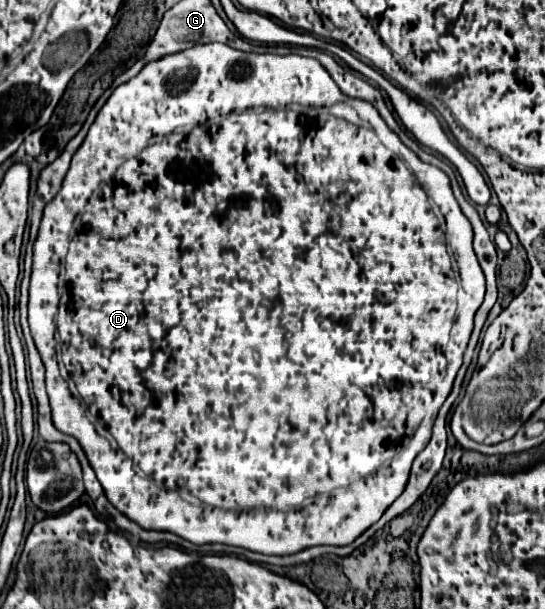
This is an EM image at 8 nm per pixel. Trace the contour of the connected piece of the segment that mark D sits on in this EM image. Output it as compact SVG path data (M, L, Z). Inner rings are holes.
M210 43L210 45L194 45L194 47L190 47L190 49L186 49L186 51L180 51L180 53L174 53L174 55L168 55L168 57L164 57L164 59L158 59L158 61L154 61L154 63L148 63L148 65L144 65L144 69L142 69L142 71L140 71L140 73L138 73L138 75L136 75L136 77L132 77L132 79L130 79L130 81L126 81L126 83L122 83L122 85L120 85L120 87L116 87L116 89L114 89L114 93L112 93L112 95L110 95L110 99L108 99L108 101L106 101L106 103L104 103L104 107L102 107L102 109L100 109L100 113L98 113L98 115L96 115L96 121L94 121L94 123L92 123L92 127L90 127L90 131L88 131L88 135L86 135L86 139L84 139L84 143L82 143L82 145L80 145L80 149L78 149L78 151L76 151L76 155L74 155L74 159L72 159L72 163L70 163L70 169L68 169L68 173L66 173L66 179L64 179L64 183L62 183L62 189L60 189L60 193L58 193L58 195L56 195L56 199L54 199L54 201L50 201L50 203L48 203L48 205L46 205L46 209L44 209L44 217L42 217L42 223L40 223L40 231L38 231L38 236L37 236L37 239L36 239L36 241L35 241L35 242L34 242L34 257L32 257L32 277L30 277L30 301L28 301L28 321L30 321L30 331L32 331L32 337L34 337L34 343L36 343L36 349L38 349L38 353L40 353L40 357L42 357L42 363L44 363L44 367L46 367L46 389L48 389L48 397L50 397L50 407L52 407L52 423L54 423L54 427L56 427L56 429L58 429L58 431L62 431L62 433L66 433L66 435L72 435L72 437L74 437L74 439L76 439L76 441L78 441L78 443L80 443L80 445L82 445L82 449L84 449L84 453L86 453L86 457L88 457L88 461L90 461L90 465L92 465L92 469L94 469L94 473L96 473L96 477L98 477L98 481L100 481L100 485L102 485L102 489L104 489L104 493L106 493L106 499L108 499L108 501L110 501L110 503L112 503L112 505L114 505L114 507L116 507L116 509L118 509L118 511L120 511L120 513L122 513L122 515L126 515L126 517L128 517L128 519L132 519L132 521L134 521L134 523L138 523L138 525L140 525L140 527L142 527L142 529L154 529L154 531L168 531L168 533L174 533L174 535L178 535L178 537L182 537L182 539L186 539L186 541L190 541L190 543L196 543L196 545L204 545L204 543L222 543L222 545L234 545L234 547L242 547L242 549L250 549L250 551L254 551L254 553L264 553L264 555L292 555L292 553L298 553L298 551L304 551L304 549L308 549L308 547L314 547L314 545L340 545L340 547L344 547L344 545L350 545L350 543L354 543L354 539L356 539L356 537L358 537L358 535L362 535L362 533L364 533L364 531L366 531L366 529L368 529L368 527L370 527L370 525L374 525L374 523L376 523L376 521L378 521L378 519L380 519L380 517L382 517L382 513L384 513L384 511L386 511L386 509L388 509L388 507L390 507L390 505L392 505L392 503L394 503L394 501L396 501L396 499L398 499L398 497L400 497L400 495L402 495L402 491L404 491L404 487L406 487L406 483L408 483L408 475L410 475L410 465L412 465L412 461L414 461L414 449L416 449L416 455L418 455L418 453L420 453L420 451L422 451L422 449L424 449L424 447L426 447L426 443L428 443L428 441L430 441L430 438L431 438L431 435L432 435L432 425L434 425L434 419L436 419L436 415L438 415L438 409L440 409L440 407L442 407L442 403L444 403L444 401L446 401L446 397L448 397L448 395L450 395L450 392L451 392L451 391L452 391L452 385L453 385L453 383L454 383L454 380L455 380L455 377L456 377L456 375L457 375L457 372L458 372L458 370L459 370L459 368L460 368L460 367L461 367L461 365L462 365L462 362L463 362L463 355L464 355L464 352L465 352L465 350L466 350L466 348L467 348L467 345L468 345L468 341L469 341L469 339L470 339L470 336L471 336L471 333L472 333L472 330L473 330L473 326L474 326L474 325L473 325L473 324L474 324L474 316L475 316L475 313L476 313L476 311L477 311L477 310L478 310L478 309L479 309L479 307L480 307L480 306L481 306L481 304L482 304L482 302L483 302L483 300L484 300L484 285L486 285L486 283L484 283L484 273L483 273L483 271L482 271L482 269L480 269L480 265L478 265L478 259L476 259L476 253L474 253L474 249L472 249L472 227L470 227L470 221L468 221L468 219L466 219L466 217L464 217L464 215L462 215L462 211L460 211L460 207L458 207L458 201L456 201L456 199L454 199L454 195L452 195L452 189L450 189L450 179L448 179L448 177L446 177L446 173L442 173L442 171L440 171L440 169L438 169L438 167L434 167L434 165L428 165L428 163L422 163L422 161L420 161L420 159L418 159L418 155L416 155L416 153L414 153L414 151L410 151L410 149L408 149L408 147L406 147L406 145L404 145L404 143L402 143L402 141L401 141L401 140L400 140L400 138L399 138L399 137L398 137L398 135L396 135L396 134L395 134L395 133L394 133L394 132L393 132L393 131L392 131L392 130L391 130L391 129L390 129L390 128L389 128L389 127L388 127L388 126L387 126L387 124L386 124L386 122L385 122L385 121L384 121L384 120L383 120L383 119L382 119L382 117L381 117L381 116L380 116L380 114L379 114L379 113L378 113L378 111L377 111L377 109L376 109L376 108L375 108L375 107L374 107L374 106L373 106L373 105L372 105L372 104L371 104L371 103L368 103L368 102L367 102L367 101L364 101L364 100L362 100L362 99L357 99L357 98L350 98L350 97L346 97L346 95L344 95L344 93L342 93L342 91L340 91L340 89L338 89L338 85L336 85L336 83L334 83L334 81L332 81L332 77L330 77L330 75L328 75L328 71L326 71L326 69L324 69L324 67L322 67L322 65L320 65L320 63L318 63L318 61L316 61L316 59L308 59L308 57L300 57L300 55L286 55L286 57L280 57L280 55L258 55L258 53L242 53L242 51L236 51L236 49L232 49L232 47L228 47L228 45L224 45L224 43ZM64 257L66 257L66 277L64 277L64 283L66 283L66 289L68 289L68 291L66 291L66 293L68 293L68 303L66 303L66 312L59 312L59 313L58 313L58 299L60 299L60 293L58 293L58 291L56 291L56 289L58 289L58 271L60 271L60 261L62 261L62 259L64 259ZM54 331L56 331L56 333L55 333L55 341L56 341L56 346L55 346L55 351L56 351L56 354L57 354L57 358L58 358L58 360L59 360L59 361L60 361L60 367L61 367L61 371L65 371L65 370L66 370L66 371L67 371L67 372L68 372L68 373L70 373L70 377L71 377L71 381L74 381L74 383L76 383L76 387L78 387L78 391L80 391L80 396L81 396L81 398L82 398L82 401L84 401L84 405L82 405L82 403L80 403L80 401L78 401L78 399L74 399L74 397L72 397L72 393L70 393L70 391L68 391L68 383L66 383L66 381L64 381L64 379L62 379L62 377L60 377L60 375L58 375L58 361L56 361L56 355L54 355ZM82 409L86 409L86 411L88 411L88 413L90 413L90 415L92 415L92 417L94 417L94 419L96 419L96 421L98 421L98 423L100 423L100 425L102 425L102 427L104 427L104 431L108 431L108 433L110 433L110 437L112 437L112 439L108 439L108 437L102 437L102 435L100 435L100 433L98 433L98 431L96 431L96 427L94 427L94 423L92 423L92 421L90 421L90 419L88 419L88 415L86 415L86 411L82 411Z

